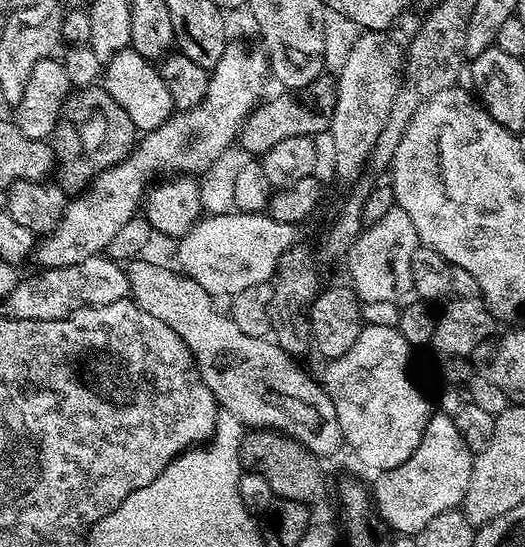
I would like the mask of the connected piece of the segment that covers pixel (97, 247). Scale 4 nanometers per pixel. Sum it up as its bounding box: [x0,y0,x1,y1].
[35,40,270,269]

